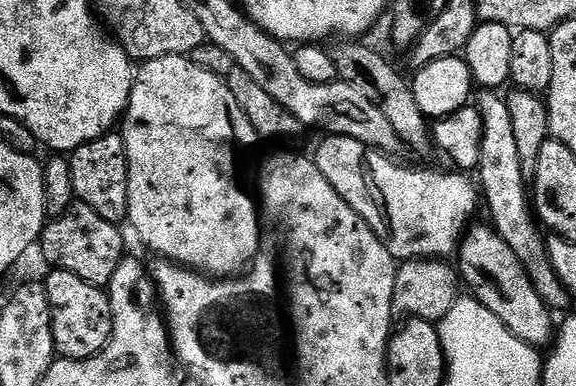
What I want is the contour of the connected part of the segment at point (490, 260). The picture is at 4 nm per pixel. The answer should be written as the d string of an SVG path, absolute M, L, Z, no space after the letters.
M478 223L475 227L473 224L460 240L463 261L479 275L476 298L489 311L496 313L509 331L520 337L520 341L543 347L542 349L549 348L556 335L556 319L554 323L555 316L551 308L547 307L540 293L536 293L520 257L516 257L508 241L504 241L504 237L500 237L493 226L483 223Z

